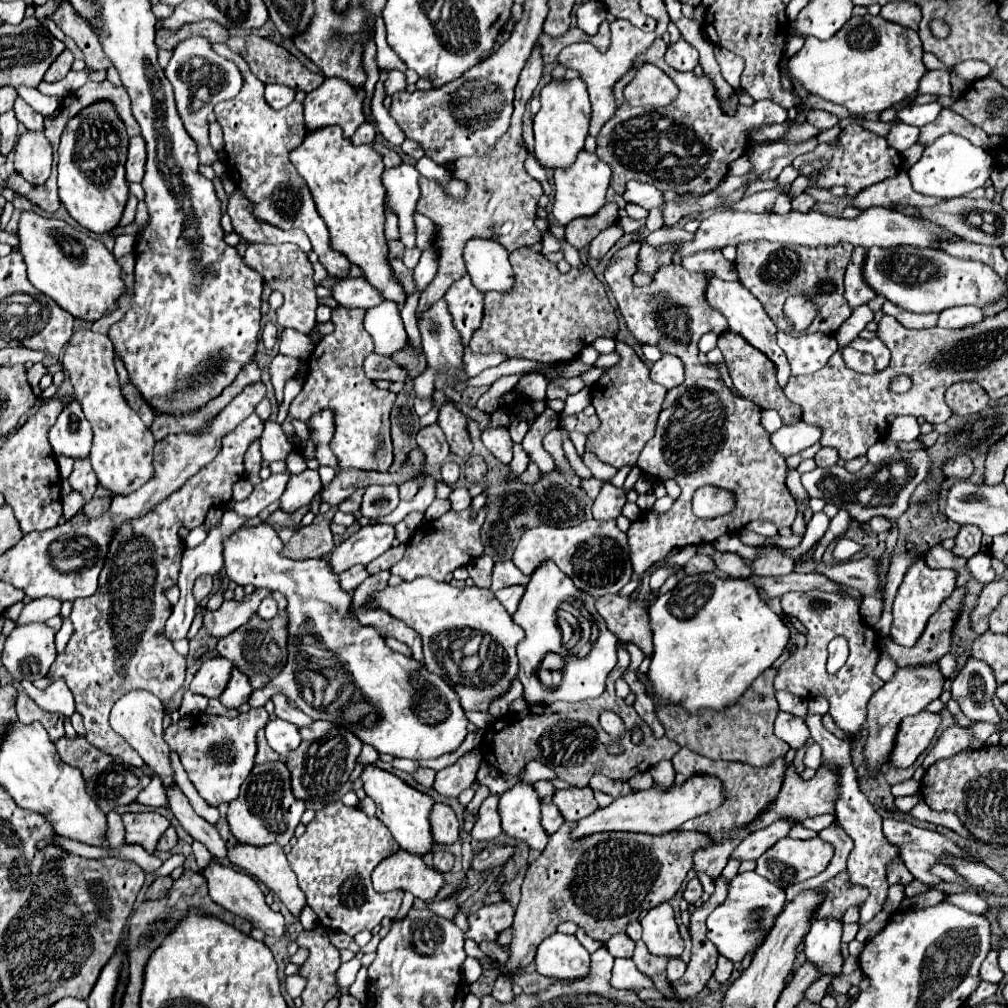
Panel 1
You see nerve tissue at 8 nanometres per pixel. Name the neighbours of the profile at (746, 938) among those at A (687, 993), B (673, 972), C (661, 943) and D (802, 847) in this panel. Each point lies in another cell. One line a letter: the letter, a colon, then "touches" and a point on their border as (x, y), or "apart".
A: touches (708, 916)
B: apart
C: apart
D: touches (768, 880)

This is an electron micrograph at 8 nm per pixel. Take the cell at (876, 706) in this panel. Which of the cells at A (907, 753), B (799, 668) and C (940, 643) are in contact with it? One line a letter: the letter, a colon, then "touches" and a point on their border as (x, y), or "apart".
A: touches (898, 731)
B: touches (868, 702)
C: touches (918, 666)

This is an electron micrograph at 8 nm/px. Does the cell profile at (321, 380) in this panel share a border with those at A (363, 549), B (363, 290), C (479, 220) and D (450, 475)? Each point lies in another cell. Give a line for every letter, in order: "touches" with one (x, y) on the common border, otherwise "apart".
A: apart
B: touches (353, 307)
C: apart
D: apart

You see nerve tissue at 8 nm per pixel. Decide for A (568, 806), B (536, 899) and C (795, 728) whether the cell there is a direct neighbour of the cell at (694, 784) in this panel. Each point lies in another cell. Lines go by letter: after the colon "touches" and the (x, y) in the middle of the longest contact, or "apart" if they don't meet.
A: touches (588, 815)
B: touches (619, 831)
C: apart

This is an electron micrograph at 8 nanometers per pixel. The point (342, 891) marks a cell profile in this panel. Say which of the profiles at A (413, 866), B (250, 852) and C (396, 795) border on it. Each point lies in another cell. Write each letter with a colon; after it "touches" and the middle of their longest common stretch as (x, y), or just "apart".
A: touches (372, 872)
B: touches (297, 879)
C: touches (389, 830)

